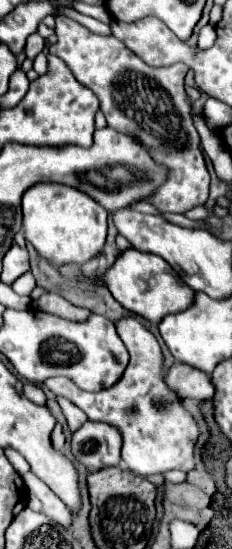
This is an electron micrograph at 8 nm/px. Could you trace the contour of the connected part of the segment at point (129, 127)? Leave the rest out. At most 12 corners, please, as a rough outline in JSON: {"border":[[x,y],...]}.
{"border":[[56,16],[50,54],[98,94],[108,128],[166,166],[146,200],[184,214],[210,174],[188,66],[152,68],[114,36]]}

